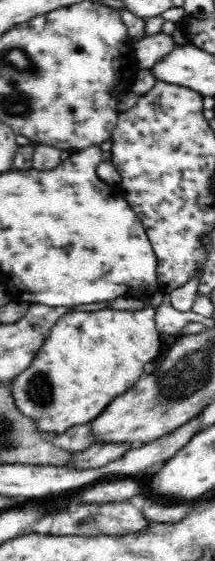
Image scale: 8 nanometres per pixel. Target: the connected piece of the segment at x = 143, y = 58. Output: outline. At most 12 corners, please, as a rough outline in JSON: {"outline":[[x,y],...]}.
{"outline":[[155,34],[136,40],[138,69],[153,69],[176,48],[172,35]]}

